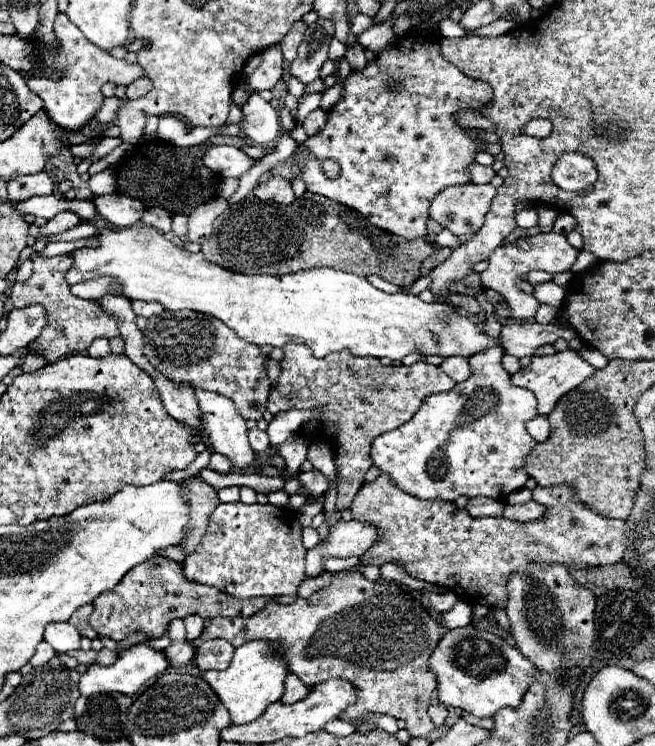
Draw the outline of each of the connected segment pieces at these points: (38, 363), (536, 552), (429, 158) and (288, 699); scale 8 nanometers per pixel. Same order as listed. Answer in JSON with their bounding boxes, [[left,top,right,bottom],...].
[[21,352,47,374],[351,474,625,606],[299,34,493,240],[281,674,309,704]]

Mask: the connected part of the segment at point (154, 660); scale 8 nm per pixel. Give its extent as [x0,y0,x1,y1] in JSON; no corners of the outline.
[79,642,171,696]

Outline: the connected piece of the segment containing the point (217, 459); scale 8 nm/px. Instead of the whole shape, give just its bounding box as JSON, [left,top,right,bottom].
[208,453,232,474]

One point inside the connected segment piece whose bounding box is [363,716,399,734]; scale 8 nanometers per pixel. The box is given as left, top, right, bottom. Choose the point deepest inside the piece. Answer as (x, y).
(388, 723)

